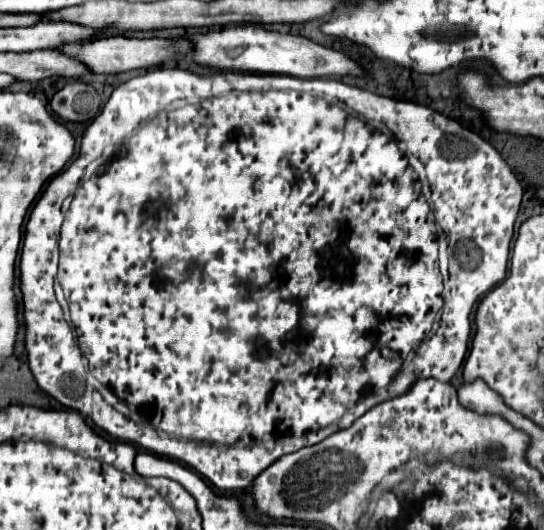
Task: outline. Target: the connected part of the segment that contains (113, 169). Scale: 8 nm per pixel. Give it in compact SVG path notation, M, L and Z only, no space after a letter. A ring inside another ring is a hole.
M178 67L149 71L144 76L136 76L120 84L112 92L102 112L84 132L76 162L72 162L72 166L60 176L52 178L46 192L30 212L20 256L20 290L24 300L30 370L44 392L54 396L66 408L88 416L98 428L116 440L180 460L208 478L222 492L244 490L280 456L322 442L330 436L332 426L336 428L334 432L350 426L382 400L404 394L416 380L436 378L440 382L450 382L468 350L472 334L470 314L474 304L506 276L508 250L520 202L522 186L496 148L472 130L462 128L458 122L428 106L398 102L395 98L342 83L340 79L250 75L249 72L232 70L219 74L208 71L202 75ZM438 310L439 319L434 321ZM392 380L394 388L390 388L388 394L382 394L382 388L386 388ZM114 399L138 406L132 412L140 412L142 416L144 412L152 412L152 428L140 426L116 412ZM156 426L168 436L160 436ZM242 444L266 444L268 450L244 450Z

